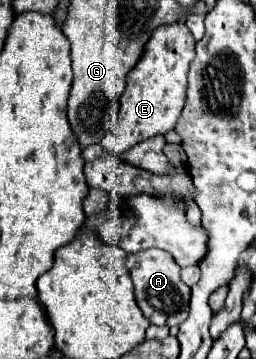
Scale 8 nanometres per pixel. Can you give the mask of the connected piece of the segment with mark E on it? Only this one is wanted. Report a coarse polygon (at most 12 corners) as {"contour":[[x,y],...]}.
{"contour":[[155,29],[103,149],[125,153],[179,119],[195,41]]}

